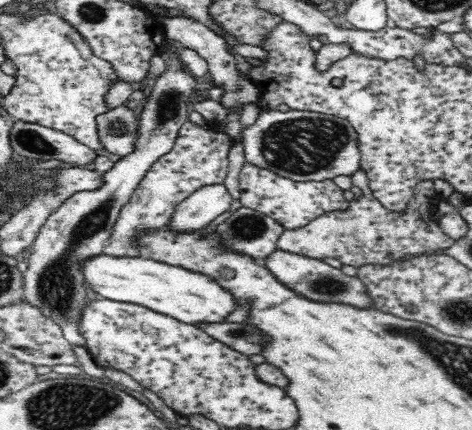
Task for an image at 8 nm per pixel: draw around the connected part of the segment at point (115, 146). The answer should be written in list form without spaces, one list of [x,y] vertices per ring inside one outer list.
[[[125,106],[108,109],[95,119],[99,142],[104,150],[113,155],[127,155],[133,151],[133,141],[137,139],[138,113]]]

